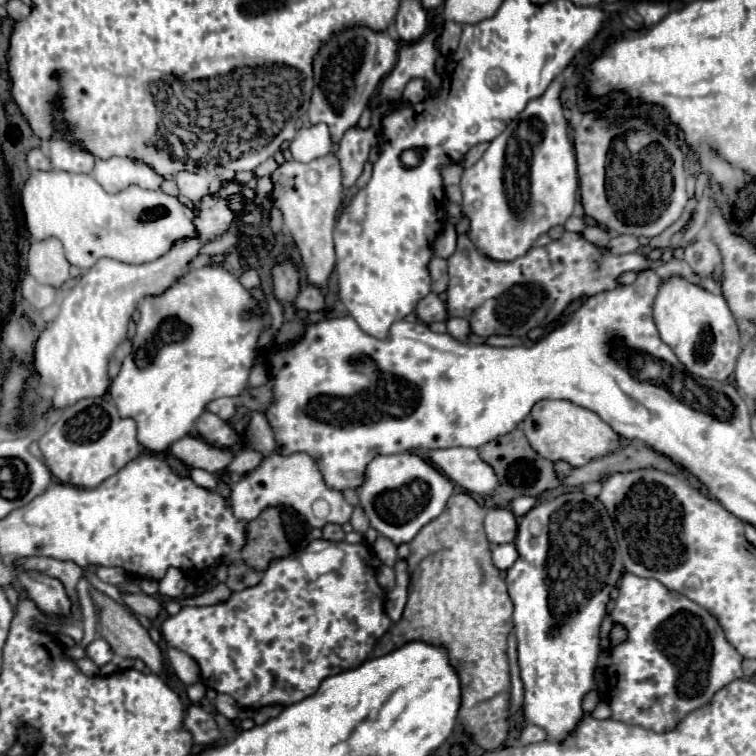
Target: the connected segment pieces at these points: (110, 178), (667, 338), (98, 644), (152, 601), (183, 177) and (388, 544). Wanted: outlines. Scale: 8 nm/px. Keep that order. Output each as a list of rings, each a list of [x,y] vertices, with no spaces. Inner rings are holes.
[[[111,157],[107,161],[95,161],[91,173],[107,193],[119,193],[129,185],[139,185],[143,189],[159,189],[159,175],[147,165],[135,165],[131,159]]]
[[[681,275],[667,277],[661,281],[655,295],[653,321],[661,339],[673,349],[689,373],[715,381],[729,379],[735,369],[737,355],[741,353],[743,337],[723,295],[715,295],[699,285],[693,285]]]
[[[95,639],[95,641],[87,647],[87,657],[89,657],[95,665],[103,667],[105,663],[109,663],[109,661],[113,659],[113,651],[111,651],[111,647],[107,645],[105,639]]]
[[[121,593],[121,599],[141,617],[153,619],[161,609],[161,603],[157,601],[157,597],[151,597],[145,593]]]
[[[177,173],[175,175],[175,183],[179,187],[179,195],[187,197],[189,201],[193,201],[195,205],[209,195],[209,179],[199,177],[195,173]]]
[[[379,535],[377,541],[373,543],[373,553],[377,559],[381,559],[381,563],[385,563],[389,567],[393,567],[397,561],[397,547],[393,545],[391,539],[387,539],[383,535]]]

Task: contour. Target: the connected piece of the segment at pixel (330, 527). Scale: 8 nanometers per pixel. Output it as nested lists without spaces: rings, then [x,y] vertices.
[[[327,523],[325,527],[323,527],[323,539],[329,539],[329,541],[343,541],[345,539],[345,531],[339,527],[339,525],[335,525],[335,523]]]

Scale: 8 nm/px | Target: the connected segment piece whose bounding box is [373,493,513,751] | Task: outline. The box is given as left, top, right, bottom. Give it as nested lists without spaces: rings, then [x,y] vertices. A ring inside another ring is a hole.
[[[457,493],[449,499],[445,511],[431,523],[427,523],[415,539],[409,543],[411,555],[407,557],[409,565],[409,597],[403,609],[399,623],[391,627],[391,635],[385,635],[377,641],[373,655],[387,655],[411,641],[423,641],[429,645],[441,645],[447,649],[449,663],[455,667],[461,679],[461,707],[457,719],[461,721],[465,733],[473,737],[473,741],[485,749],[495,751],[509,733],[509,711],[511,711],[511,695],[509,695],[509,661],[507,661],[507,635],[513,629],[513,603],[507,595],[507,585],[499,575],[499,569],[491,561],[491,543],[483,531],[483,519],[487,509],[477,503],[469,493]]]

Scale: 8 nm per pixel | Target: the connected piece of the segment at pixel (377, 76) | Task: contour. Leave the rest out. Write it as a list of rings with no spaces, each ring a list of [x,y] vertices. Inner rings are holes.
[[[353,27],[329,39],[315,59],[315,87],[311,95],[309,121],[325,123],[331,131],[331,141],[339,143],[343,133],[357,127],[363,109],[375,95],[381,79],[391,73],[397,59],[397,43],[389,33],[375,33],[365,27]]]

